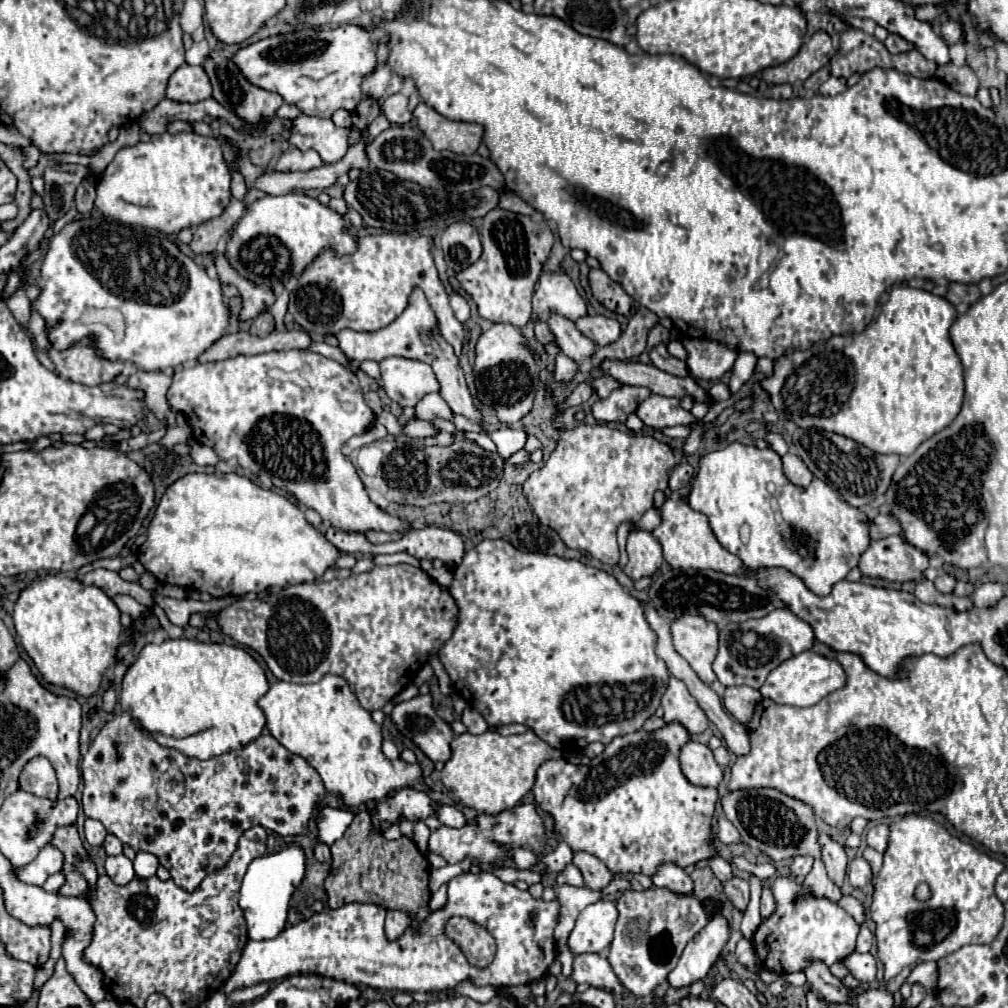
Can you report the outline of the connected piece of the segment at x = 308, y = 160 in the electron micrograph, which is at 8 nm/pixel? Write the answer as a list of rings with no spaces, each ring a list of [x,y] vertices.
[[[289,148],[285,150],[279,160],[277,160],[277,168],[279,172],[297,172],[297,170],[311,170],[311,168],[319,168],[323,164],[323,160],[319,158],[319,154],[315,150],[299,150],[299,148]]]

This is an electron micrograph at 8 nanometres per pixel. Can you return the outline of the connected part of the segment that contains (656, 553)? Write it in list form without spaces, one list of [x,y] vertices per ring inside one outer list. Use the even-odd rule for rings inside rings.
[[[635,530],[629,534],[627,554],[629,562],[623,568],[623,572],[633,580],[655,574],[663,564],[663,552],[659,542],[649,532],[643,530]]]

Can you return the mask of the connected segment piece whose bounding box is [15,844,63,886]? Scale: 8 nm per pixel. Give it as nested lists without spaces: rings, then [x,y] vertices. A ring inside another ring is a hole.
[[[49,844],[49,846],[45,846],[45,848],[39,852],[39,856],[37,856],[29,866],[15,870],[15,874],[17,874],[17,878],[19,878],[21,882],[35,884],[35,886],[43,886],[43,882],[45,882],[51,874],[59,872],[61,868],[63,868],[63,854],[61,854],[59,848],[55,848],[55,846]]]

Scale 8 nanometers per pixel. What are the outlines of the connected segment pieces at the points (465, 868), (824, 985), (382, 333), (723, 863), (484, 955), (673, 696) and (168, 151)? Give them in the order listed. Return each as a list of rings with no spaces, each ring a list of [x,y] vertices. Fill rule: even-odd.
[[[463,860],[457,864],[447,864],[443,868],[433,868],[431,870],[431,882],[433,882],[433,892],[437,892],[443,884],[447,884],[451,878],[455,878],[457,874],[469,872],[471,868],[471,860]]]
[[[813,960],[809,962],[809,966],[805,966],[803,970],[807,974],[807,984],[817,990],[827,1002],[847,1002],[847,990],[843,988],[841,980],[831,976],[829,968],[825,962],[821,960]]]
[[[413,288],[409,296],[407,308],[391,322],[389,326],[375,330],[375,332],[357,332],[357,330],[341,330],[337,334],[339,348],[345,352],[345,356],[353,362],[363,362],[363,360],[375,360],[381,362],[383,358],[389,356],[401,356],[401,358],[413,358],[429,364],[439,380],[439,394],[443,394],[443,400],[449,404],[449,408],[457,414],[463,414],[467,420],[479,424],[481,414],[475,410],[475,404],[471,400],[471,394],[467,390],[463,370],[459,366],[459,358],[455,356],[453,348],[443,340],[437,328],[437,318],[423,294],[421,288]]]
[[[713,858],[711,860],[711,864],[709,864],[711,868],[713,868],[713,872],[715,872],[715,876],[721,880],[721,882],[727,882],[727,880],[731,880],[733,878],[733,872],[731,872],[731,864],[725,860],[725,858]]]
[[[449,918],[445,924],[445,934],[463,950],[465,958],[473,966],[487,966],[495,954],[495,940],[487,930],[481,926],[475,926],[467,918]]]
[[[669,676],[661,706],[665,710],[663,720],[681,722],[689,730],[689,734],[701,734],[709,726],[707,716],[703,714],[703,710],[699,710],[695,698],[687,694],[687,686],[683,686],[683,682],[679,682],[675,676]]]
[[[179,132],[179,134],[155,134],[149,142],[137,142],[135,146],[121,148],[113,162],[105,168],[105,174],[97,182],[97,198],[95,208],[99,208],[105,216],[121,220],[123,224],[135,224],[143,228],[153,228],[165,234],[177,234],[183,228],[197,226],[199,222],[217,218],[229,198],[231,198],[231,174],[229,166],[223,160],[221,144],[215,138],[205,138],[195,132]]]

